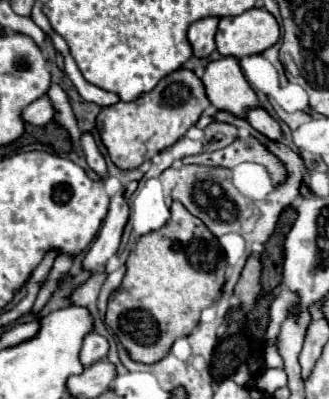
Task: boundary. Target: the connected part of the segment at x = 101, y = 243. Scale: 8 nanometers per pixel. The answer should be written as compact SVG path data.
M123 189L111 199L109 205L109 213L95 237L95 241L91 243L91 249L87 251L81 267L85 271L97 273L97 269L105 267L105 263L109 261L109 257L113 257L119 249L119 241L121 241L121 233L123 227L129 219L129 205L127 199L123 197Z

